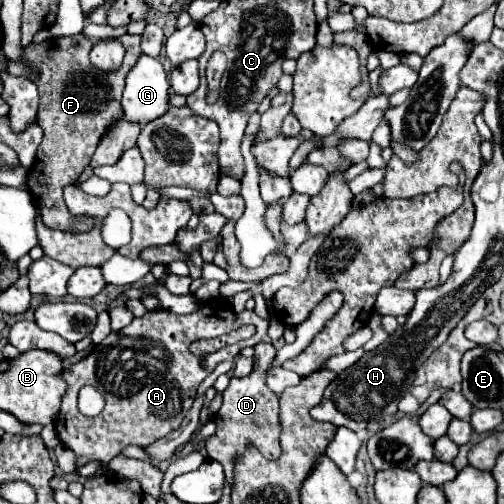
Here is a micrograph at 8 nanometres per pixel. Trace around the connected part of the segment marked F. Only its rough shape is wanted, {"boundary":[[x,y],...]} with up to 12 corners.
{"boundary":[[82,34],[24,48],[40,70],[44,138],[28,172],[48,228],[80,234],[74,184],[120,98],[140,36],[116,74],[92,70]]}

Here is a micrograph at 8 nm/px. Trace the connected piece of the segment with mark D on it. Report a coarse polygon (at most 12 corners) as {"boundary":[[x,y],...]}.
{"boundary":[[254,346],[254,368],[232,377],[206,440],[224,466],[254,444],[280,456],[278,396],[266,388],[276,356]]}

